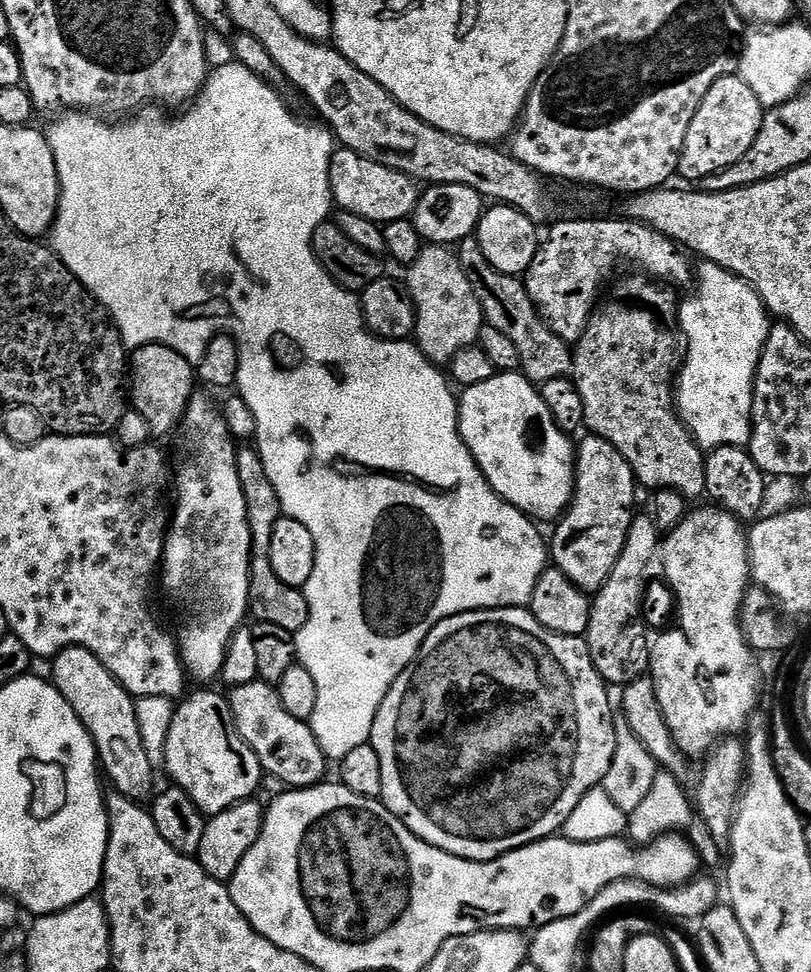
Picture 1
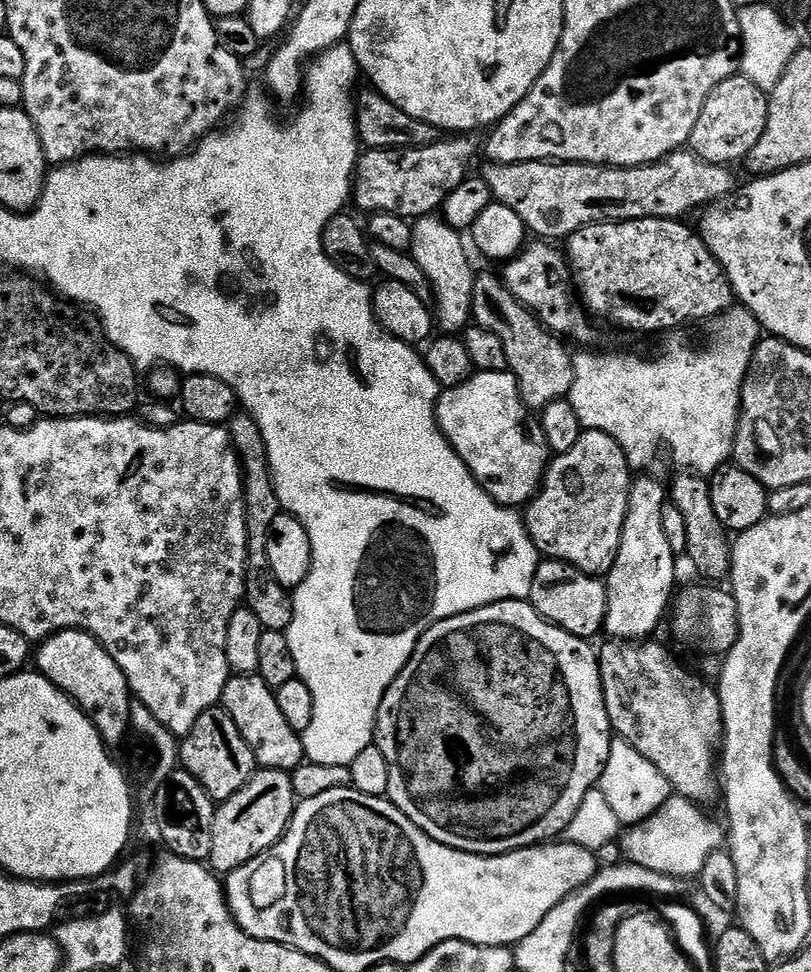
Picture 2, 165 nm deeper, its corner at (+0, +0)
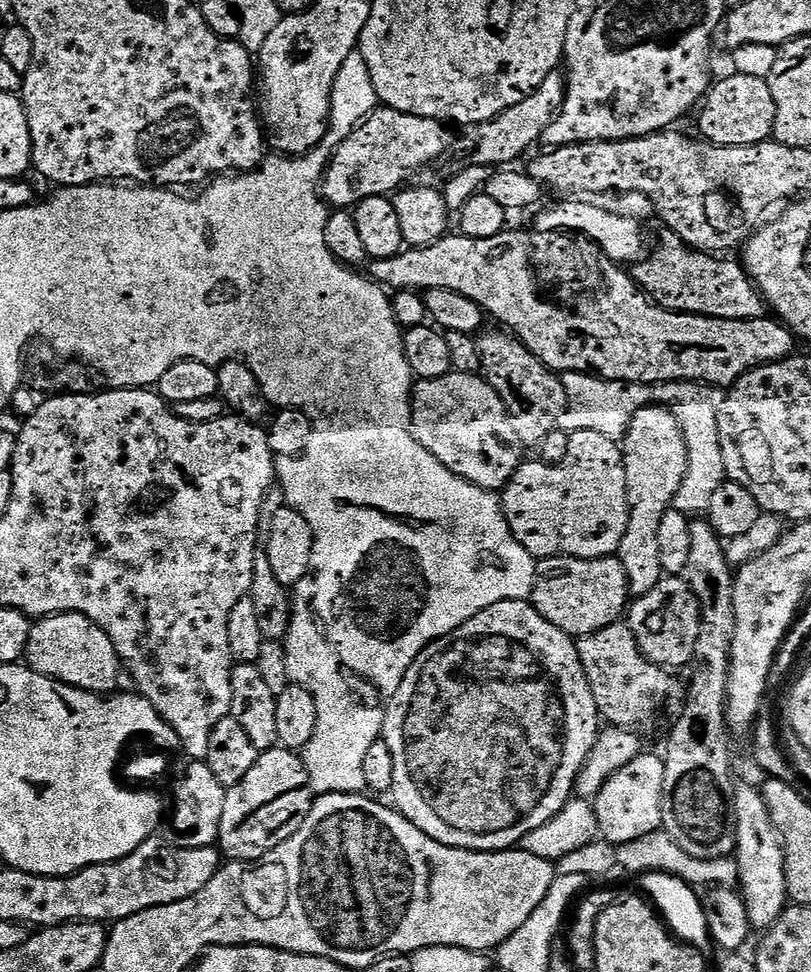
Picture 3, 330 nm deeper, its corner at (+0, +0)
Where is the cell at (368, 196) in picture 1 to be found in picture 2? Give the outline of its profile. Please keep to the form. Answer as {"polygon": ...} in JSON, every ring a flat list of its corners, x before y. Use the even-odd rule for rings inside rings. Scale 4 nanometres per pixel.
{"polygon":[[460,134,455,138,440,138,434,144,427,144,421,148,373,148,360,153,356,161,356,170,352,181,351,199,356,200,358,207,364,214,373,212,393,212,402,219,415,222,422,216,431,216,443,209,446,198,464,180,469,179,468,167,476,156,475,139]]}

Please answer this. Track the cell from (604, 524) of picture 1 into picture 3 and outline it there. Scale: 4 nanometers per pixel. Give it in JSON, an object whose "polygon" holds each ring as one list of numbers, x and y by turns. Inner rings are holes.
{"polygon":[[578,430,571,433,570,454,566,454,562,462,545,464,536,458,530,460,521,463,520,469,502,489,504,517,512,537,537,561,550,556,573,556,583,560,616,556,622,546,622,538,626,538,628,525,628,483,621,445,606,438,606,434]]}

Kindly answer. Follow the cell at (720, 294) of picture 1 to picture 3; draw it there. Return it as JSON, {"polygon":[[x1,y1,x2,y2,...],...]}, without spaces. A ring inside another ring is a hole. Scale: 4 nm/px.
{"polygon":[[565,372,562,379,568,395,566,420,567,423,572,423,570,426,572,432,594,430,594,434,606,434,606,438,620,442,627,437,633,418,642,409,649,406,663,406,673,412,686,438,688,465,682,478,682,486,678,486,671,507,689,518,707,513,710,498,714,498,718,486,726,483,722,446,718,434,720,406,717,397,712,397,711,387,695,382,627,384,617,380,602,380,586,372]]}

